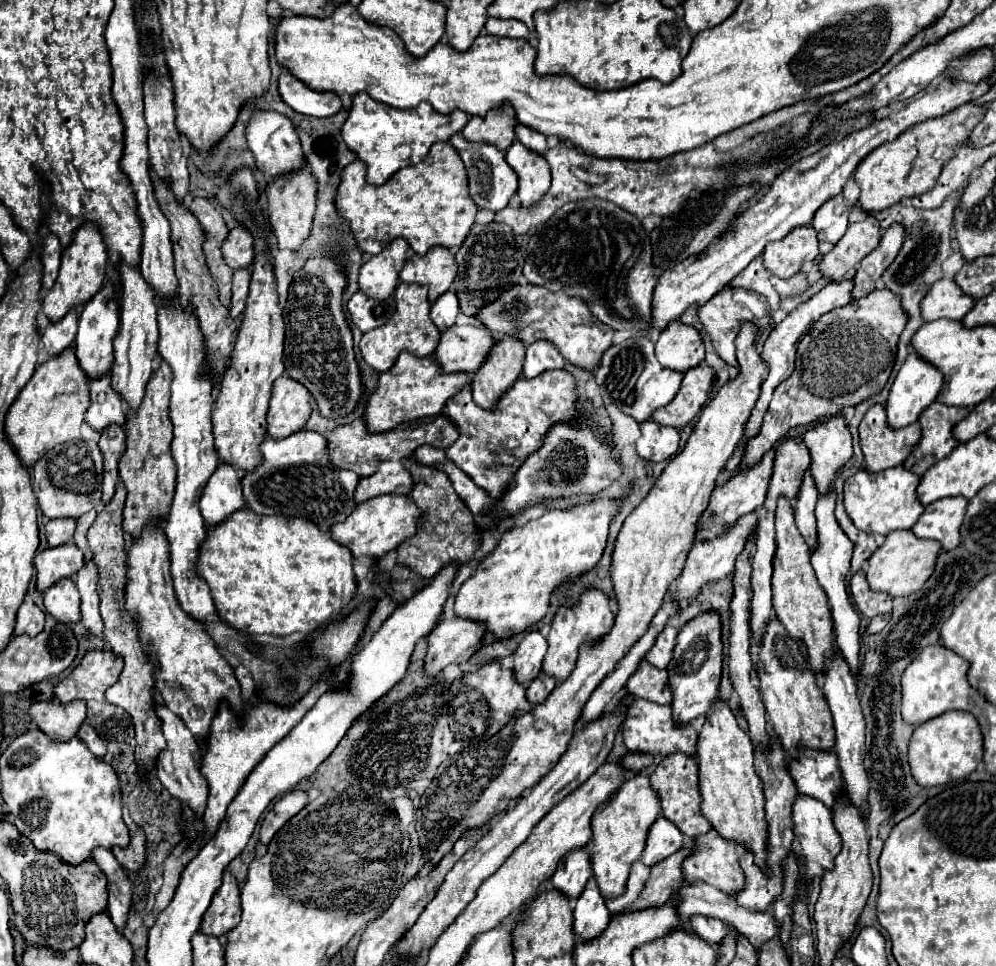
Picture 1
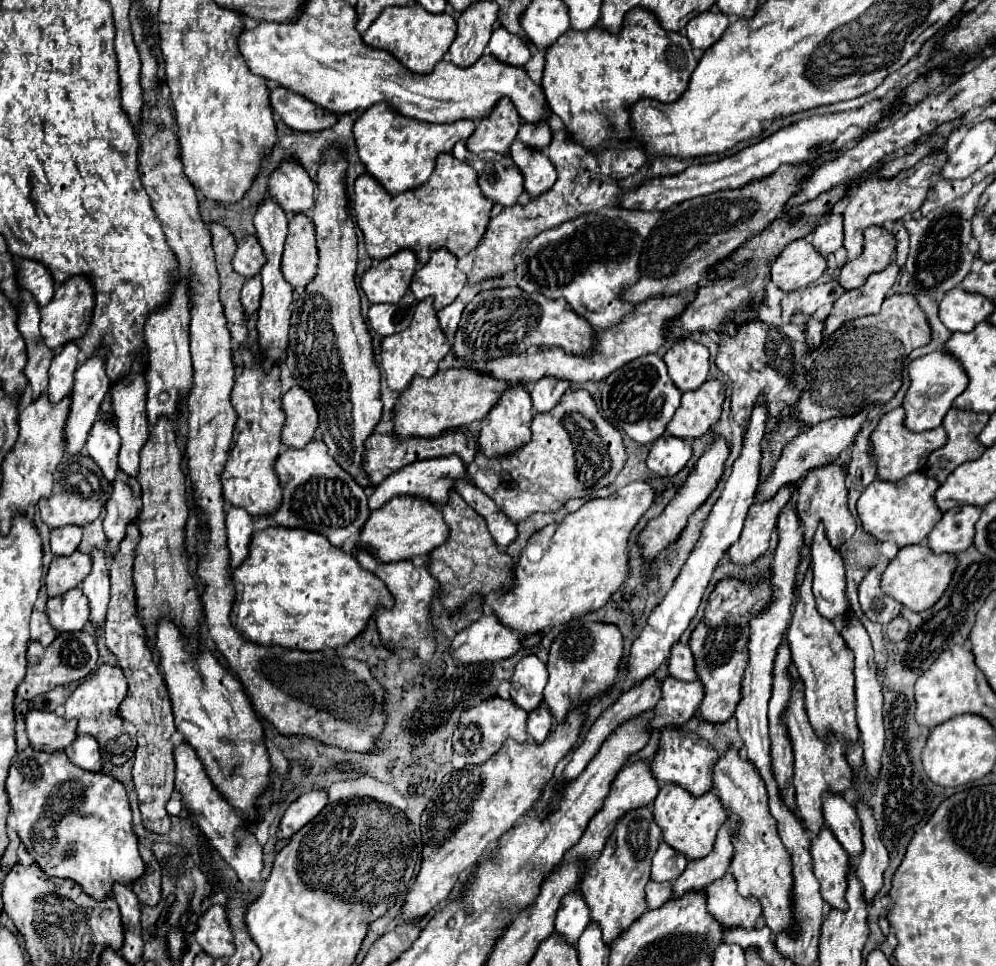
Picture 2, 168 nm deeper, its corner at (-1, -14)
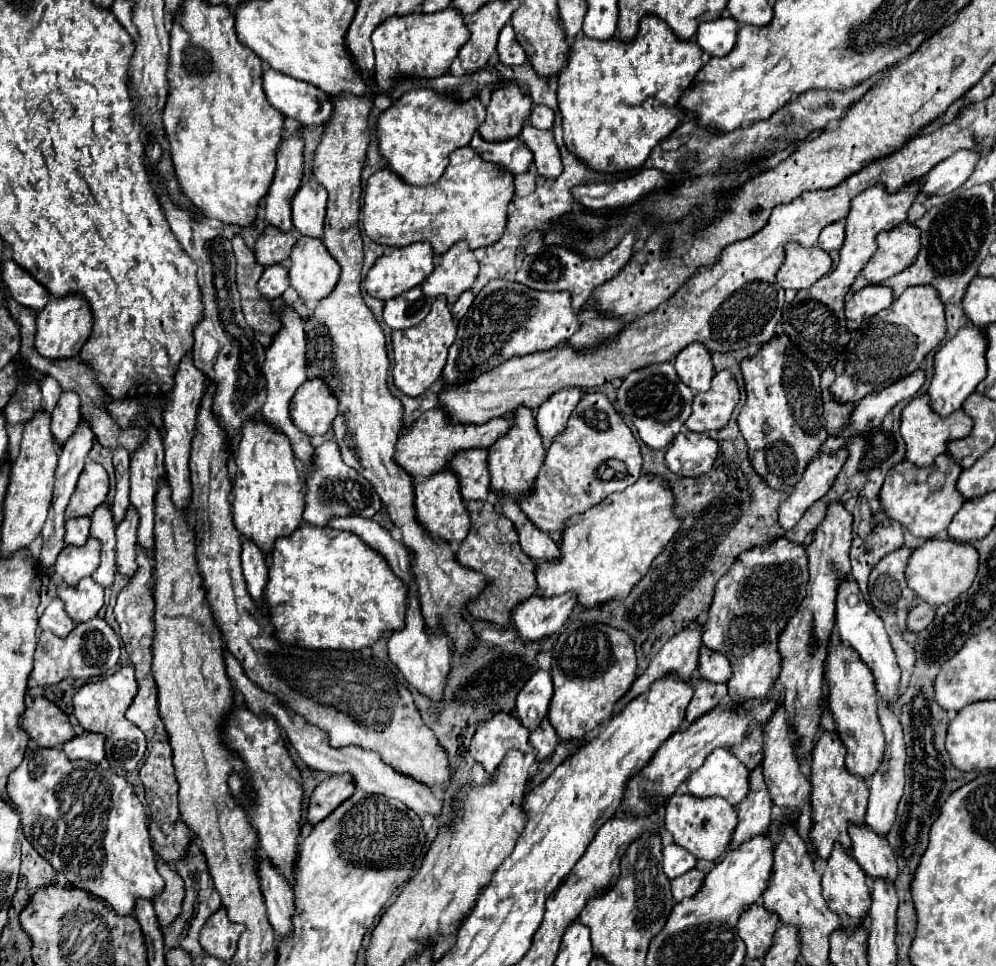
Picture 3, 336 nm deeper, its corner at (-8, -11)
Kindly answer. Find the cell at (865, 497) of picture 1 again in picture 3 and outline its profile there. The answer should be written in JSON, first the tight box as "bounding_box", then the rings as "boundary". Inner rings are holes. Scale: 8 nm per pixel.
{"bounding_box":[878,454,964,540],"boundary":[[[948,454],[938,456],[936,462],[928,468],[916,468],[914,464],[908,464],[904,460],[888,472],[878,494],[880,506],[884,508],[884,514],[890,520],[900,522],[912,536],[926,538],[926,540],[944,536],[954,514],[964,504],[964,498],[956,492],[956,480],[960,472],[962,468],[956,462],[952,462]]]}

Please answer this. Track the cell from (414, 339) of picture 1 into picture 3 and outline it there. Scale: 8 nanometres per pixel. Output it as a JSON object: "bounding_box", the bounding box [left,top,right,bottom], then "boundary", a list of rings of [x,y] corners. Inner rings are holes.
{"bounding_box":[392,298,456,396],"boundary":[[[436,298],[432,310],[420,324],[392,332],[392,350],[394,350],[392,376],[396,388],[408,396],[420,396],[424,390],[428,390],[440,378],[442,368],[446,364],[448,348],[454,344],[454,340],[456,340],[456,326],[448,310],[448,304],[444,298]]]}

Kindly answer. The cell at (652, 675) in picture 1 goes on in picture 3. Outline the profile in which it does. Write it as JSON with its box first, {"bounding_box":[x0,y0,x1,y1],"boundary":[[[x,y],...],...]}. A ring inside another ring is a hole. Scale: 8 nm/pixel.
{"bounding_box":[686,678,728,722],"boundary":[[[690,678],[688,684],[692,684],[692,690],[694,690],[694,696],[686,708],[688,722],[698,720],[700,716],[704,716],[704,712],[710,712],[712,708],[716,708],[716,704],[720,704],[728,696],[726,684],[714,684],[702,678]]]}

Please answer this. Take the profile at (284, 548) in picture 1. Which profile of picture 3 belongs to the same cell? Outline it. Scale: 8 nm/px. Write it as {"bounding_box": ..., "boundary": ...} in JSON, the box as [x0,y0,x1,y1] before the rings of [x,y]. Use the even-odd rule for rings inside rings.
{"bounding_box":[264,524,406,650],"boundary":[[[304,524],[290,536],[282,536],[274,542],[268,560],[264,610],[268,622],[274,626],[274,636],[284,644],[296,644],[310,650],[360,650],[372,646],[386,630],[404,626],[406,586],[396,578],[386,560],[352,532]]]}

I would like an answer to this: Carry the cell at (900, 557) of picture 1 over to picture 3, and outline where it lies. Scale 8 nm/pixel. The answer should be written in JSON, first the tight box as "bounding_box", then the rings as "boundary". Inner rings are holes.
{"bounding_box":[904,538,978,606],"boundary":[[[932,538],[910,554],[904,574],[908,588],[912,588],[922,602],[928,602],[930,606],[940,606],[952,602],[956,596],[966,592],[976,576],[976,570],[978,570],[978,552],[974,546]]]}

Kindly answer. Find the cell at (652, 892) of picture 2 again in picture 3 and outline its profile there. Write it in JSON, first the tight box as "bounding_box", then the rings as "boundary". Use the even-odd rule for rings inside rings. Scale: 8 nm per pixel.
{"bounding_box":[670,868,704,902],"boundary":[[[698,868],[686,872],[686,874],[680,876],[680,878],[674,878],[674,880],[670,882],[674,900],[680,902],[680,900],[684,900],[684,898],[688,898],[688,896],[694,896],[696,890],[700,888],[702,880],[704,880],[704,872],[698,870]]]}

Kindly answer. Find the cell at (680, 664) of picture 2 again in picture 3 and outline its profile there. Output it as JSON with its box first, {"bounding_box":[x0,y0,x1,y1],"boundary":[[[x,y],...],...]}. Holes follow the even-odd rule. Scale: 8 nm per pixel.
{"bounding_box":[698,646,732,682],"boundary":[[[702,646],[700,648],[698,674],[708,682],[726,682],[730,678],[732,670],[730,670],[730,662],[724,656],[720,656],[720,654],[708,650],[706,646]]]}

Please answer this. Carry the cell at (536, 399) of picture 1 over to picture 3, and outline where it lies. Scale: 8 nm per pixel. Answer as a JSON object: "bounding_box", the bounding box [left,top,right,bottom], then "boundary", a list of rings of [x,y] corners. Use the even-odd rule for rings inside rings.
{"bounding_box":[518,392,640,534],"boundary":[[[586,392],[568,418],[564,432],[552,440],[532,490],[520,496],[518,504],[536,528],[560,534],[564,520],[586,512],[606,496],[634,484],[640,470],[640,448],[632,430],[622,422],[602,392]]]}

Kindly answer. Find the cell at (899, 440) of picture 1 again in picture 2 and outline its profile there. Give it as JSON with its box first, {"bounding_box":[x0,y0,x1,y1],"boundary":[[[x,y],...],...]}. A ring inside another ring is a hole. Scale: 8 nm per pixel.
{"bounding_box":[871,407,947,481],"boundary":[[[897,407],[897,409],[883,415],[883,419],[879,421],[875,433],[871,435],[873,457],[877,461],[877,475],[881,479],[899,481],[899,479],[923,469],[923,465],[927,463],[927,457],[935,449],[939,449],[939,447],[943,447],[947,443],[947,433],[943,431],[943,427],[923,431],[923,433],[913,433],[903,425],[903,419],[905,419],[905,409]]]}

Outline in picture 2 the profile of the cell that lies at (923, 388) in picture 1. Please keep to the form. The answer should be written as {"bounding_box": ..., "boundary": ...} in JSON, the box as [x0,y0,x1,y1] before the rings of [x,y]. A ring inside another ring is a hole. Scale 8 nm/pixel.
{"bounding_box":[903,349,969,433],"boundary":[[[937,349],[933,353],[927,353],[927,355],[911,361],[909,377],[911,377],[911,385],[903,399],[903,405],[907,411],[905,427],[909,427],[911,431],[917,431],[917,433],[939,427],[945,413],[951,409],[955,397],[959,397],[969,385],[969,377],[961,365],[961,361],[957,361],[957,357],[945,349]]]}

